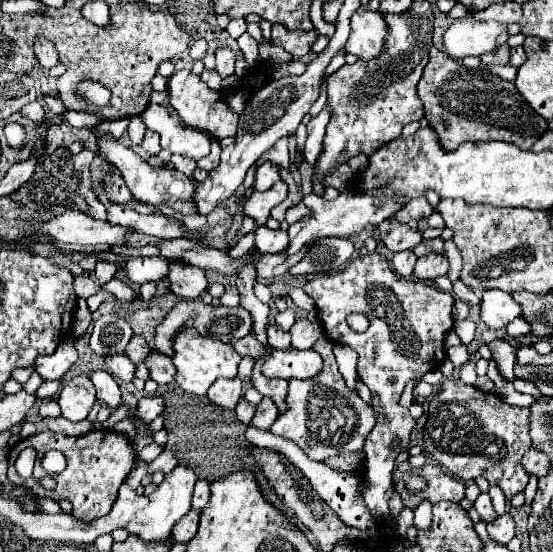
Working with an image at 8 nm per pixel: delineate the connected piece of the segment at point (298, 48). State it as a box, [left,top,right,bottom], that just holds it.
[271,23,319,56]

